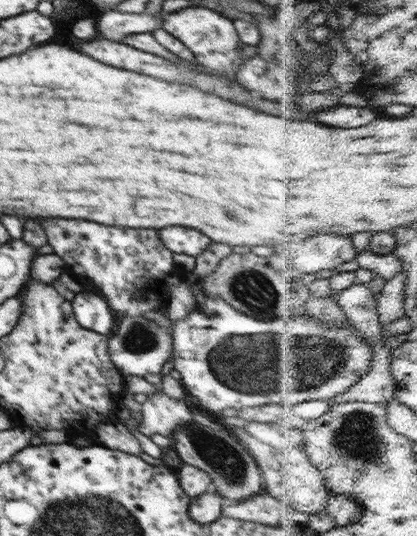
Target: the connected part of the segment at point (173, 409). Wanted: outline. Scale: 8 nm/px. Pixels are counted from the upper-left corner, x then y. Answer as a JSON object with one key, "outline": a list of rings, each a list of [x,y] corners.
{"outline":[[[161,390],[154,394],[146,395],[141,399],[142,422],[138,430],[144,434],[144,436],[149,437],[151,434],[158,433],[172,439],[172,433],[174,433],[180,425],[194,420],[192,410],[190,410],[190,403],[170,398]]]}

